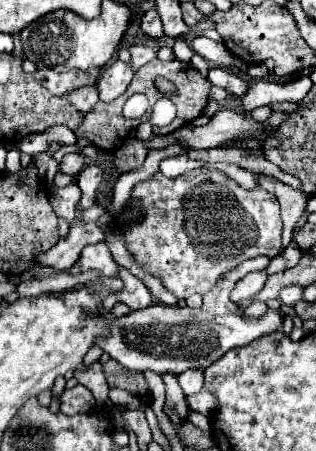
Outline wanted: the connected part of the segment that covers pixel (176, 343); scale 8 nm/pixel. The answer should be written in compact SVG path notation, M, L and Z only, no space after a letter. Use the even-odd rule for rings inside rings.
M268 257L248 259L230 273L226 273L212 289L204 295L204 305L200 309L180 309L180 307L146 307L130 311L122 317L114 317L108 325L108 335L100 337L96 345L106 351L112 359L122 363L126 369L134 371L156 371L180 375L188 369L206 369L218 361L226 351L234 347L244 347L256 337L274 333L282 325L280 311L267 311L264 302L255 301L242 313L238 305L232 305L230 291L236 281L252 271L264 271L268 267ZM249 316L249 317L246 317ZM260 318L260 319L252 319Z

